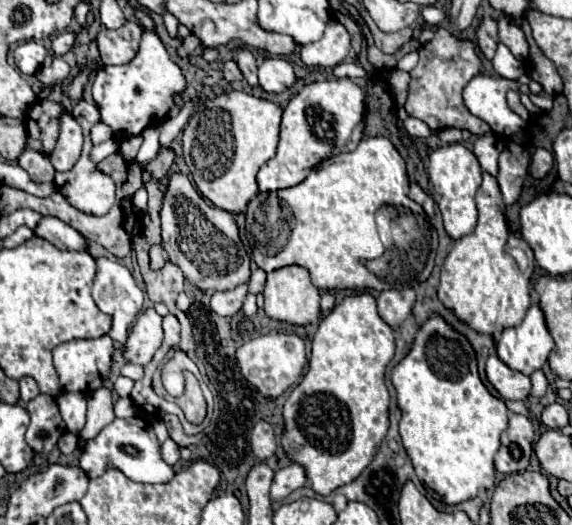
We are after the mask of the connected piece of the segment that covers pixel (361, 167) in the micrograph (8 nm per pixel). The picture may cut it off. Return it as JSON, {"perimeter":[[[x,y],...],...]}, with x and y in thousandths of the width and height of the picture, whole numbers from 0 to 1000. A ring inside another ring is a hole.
{"perimeter":[[[636,261],[619,288],[594,291],[563,307],[528,349],[486,364],[486,375],[500,383],[514,406],[507,459],[500,470],[493,470],[493,478],[479,486],[465,486],[465,478],[441,478],[441,490],[462,516],[490,512],[500,505],[528,505],[542,516],[545,539],[566,554],[619,547],[668,554],[682,543],[713,547],[727,528],[741,537],[759,510],[759,503],[745,503],[752,474],[762,478],[767,463],[766,455],[748,451],[748,425],[731,413],[724,425],[724,470],[720,463],[713,474],[692,470],[685,490],[668,486],[671,467],[664,467],[654,425],[654,406],[664,390],[703,390],[731,410],[741,410],[738,394],[713,379],[713,352],[710,310],[692,280],[675,261]]]}

